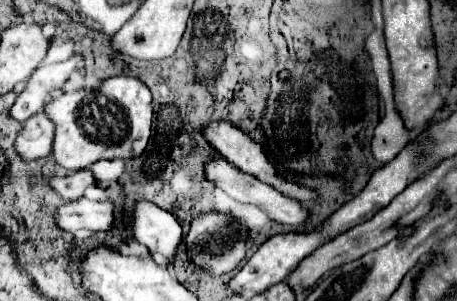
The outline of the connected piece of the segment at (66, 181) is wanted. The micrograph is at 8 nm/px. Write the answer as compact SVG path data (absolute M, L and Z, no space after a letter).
M79 170L65 176L53 176L49 178L49 186L61 194L65 200L77 200L83 196L85 188L95 186L95 178L89 170Z

